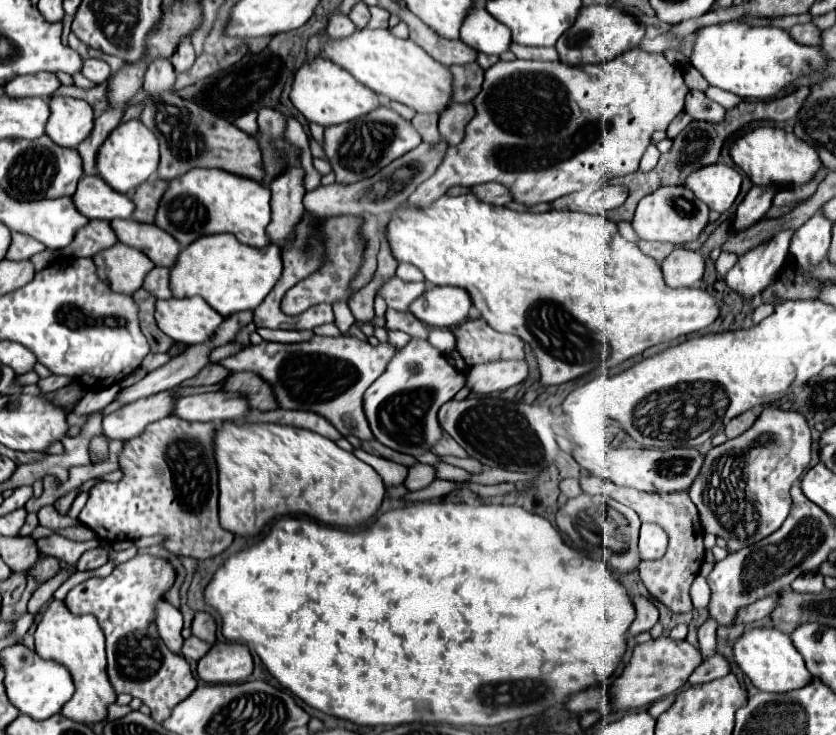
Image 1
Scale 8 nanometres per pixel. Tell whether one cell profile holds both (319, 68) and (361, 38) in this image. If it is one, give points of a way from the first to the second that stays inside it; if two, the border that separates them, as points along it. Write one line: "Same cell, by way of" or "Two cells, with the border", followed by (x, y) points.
Two cells, with the border (323, 58), (329, 59), (332, 63), (336, 63), (336, 65), (351, 73), (362, 85), (371, 89), (383, 99)

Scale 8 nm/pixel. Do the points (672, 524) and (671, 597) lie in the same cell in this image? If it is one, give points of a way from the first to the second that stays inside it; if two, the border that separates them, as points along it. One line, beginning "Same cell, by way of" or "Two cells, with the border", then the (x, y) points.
Same cell, by way of (679, 558)

